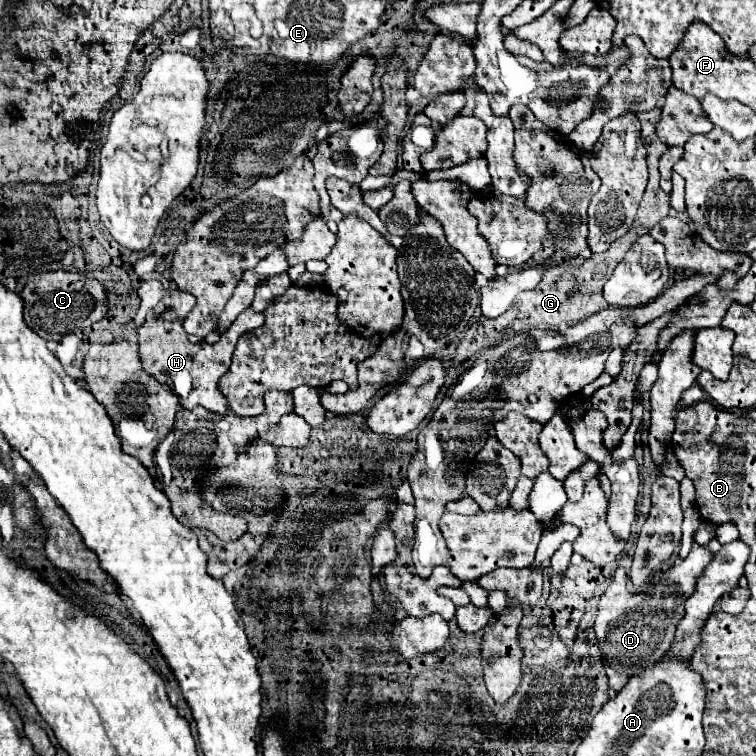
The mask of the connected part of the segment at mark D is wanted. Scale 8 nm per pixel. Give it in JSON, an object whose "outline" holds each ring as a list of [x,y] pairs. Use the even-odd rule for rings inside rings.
{"outline":[[[693,546],[685,560],[675,560],[665,572],[657,574],[657,592],[629,592],[627,574],[623,568],[615,570],[613,582],[599,600],[599,612],[595,620],[595,634],[603,654],[603,664],[609,678],[609,688],[621,690],[629,676],[659,662],[675,634],[675,626],[683,618],[685,600],[693,594],[695,582],[703,568],[711,562],[711,552],[705,546]]]}

